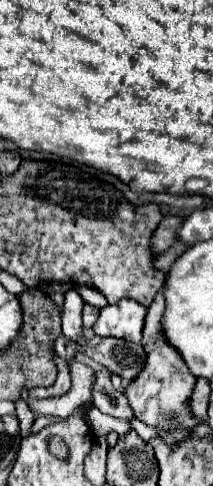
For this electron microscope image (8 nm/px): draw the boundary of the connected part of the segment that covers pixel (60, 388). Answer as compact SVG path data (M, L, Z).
M54 352L54 362L58 366L58 378L56 378L56 382L52 386L48 386L48 388L32 388L30 390L32 398L36 398L36 396L52 396L52 394L66 394L70 390L72 382L70 382L68 364L56 352Z

